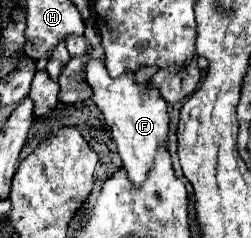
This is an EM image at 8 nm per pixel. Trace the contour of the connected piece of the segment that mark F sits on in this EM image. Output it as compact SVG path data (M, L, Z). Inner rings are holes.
M89 60L85 66L85 80L93 88L93 102L103 112L111 134L117 142L119 156L123 160L123 168L129 176L129 180L139 188L149 172L153 170L155 154L159 152L159 146L169 148L169 114L167 114L167 102L159 96L159 92L147 90L145 86L137 84L133 80L133 74L111 78L107 74L107 68L99 60Z

